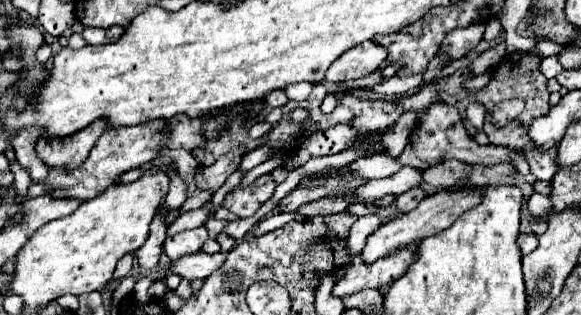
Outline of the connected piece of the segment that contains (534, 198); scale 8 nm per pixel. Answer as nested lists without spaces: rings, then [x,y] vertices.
[[[534,192],[534,194],[530,196],[530,200],[528,200],[528,210],[530,210],[532,214],[538,214],[540,218],[542,218],[542,214],[544,214],[550,206],[552,206],[550,198],[544,196],[544,194],[538,194],[538,192]]]

